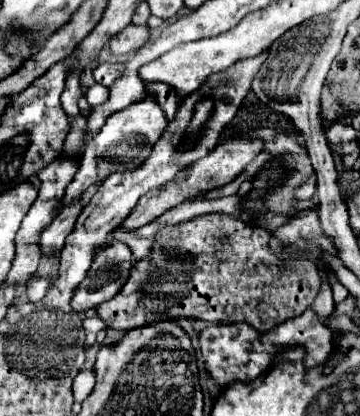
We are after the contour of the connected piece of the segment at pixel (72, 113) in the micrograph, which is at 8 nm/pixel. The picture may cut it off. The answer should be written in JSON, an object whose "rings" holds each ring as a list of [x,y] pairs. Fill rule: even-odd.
{"rings":[[[73,67],[73,71],[69,71],[69,83],[65,83],[65,91],[61,95],[61,105],[65,109],[65,115],[69,119],[69,125],[73,125],[73,121],[79,117],[79,99],[83,97],[81,85],[79,85],[79,75],[81,75],[81,67]]]}

